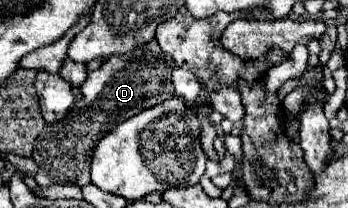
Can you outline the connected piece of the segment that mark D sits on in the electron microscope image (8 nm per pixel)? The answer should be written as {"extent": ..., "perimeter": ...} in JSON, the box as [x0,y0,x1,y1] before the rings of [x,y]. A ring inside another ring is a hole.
{"extent":[31,40,175,186],"perimeter":[[[151,40],[129,54],[107,58],[101,64],[101,68],[89,72],[87,80],[79,88],[83,98],[69,110],[65,118],[47,124],[33,146],[31,158],[37,164],[35,174],[37,184],[39,186],[89,184],[91,182],[89,166],[99,140],[105,138],[117,124],[125,122],[127,118],[143,112],[145,108],[151,108],[159,102],[173,98],[175,94],[171,82],[173,68],[175,68],[173,58],[169,58],[169,54],[165,54],[159,48],[157,40]]]}

